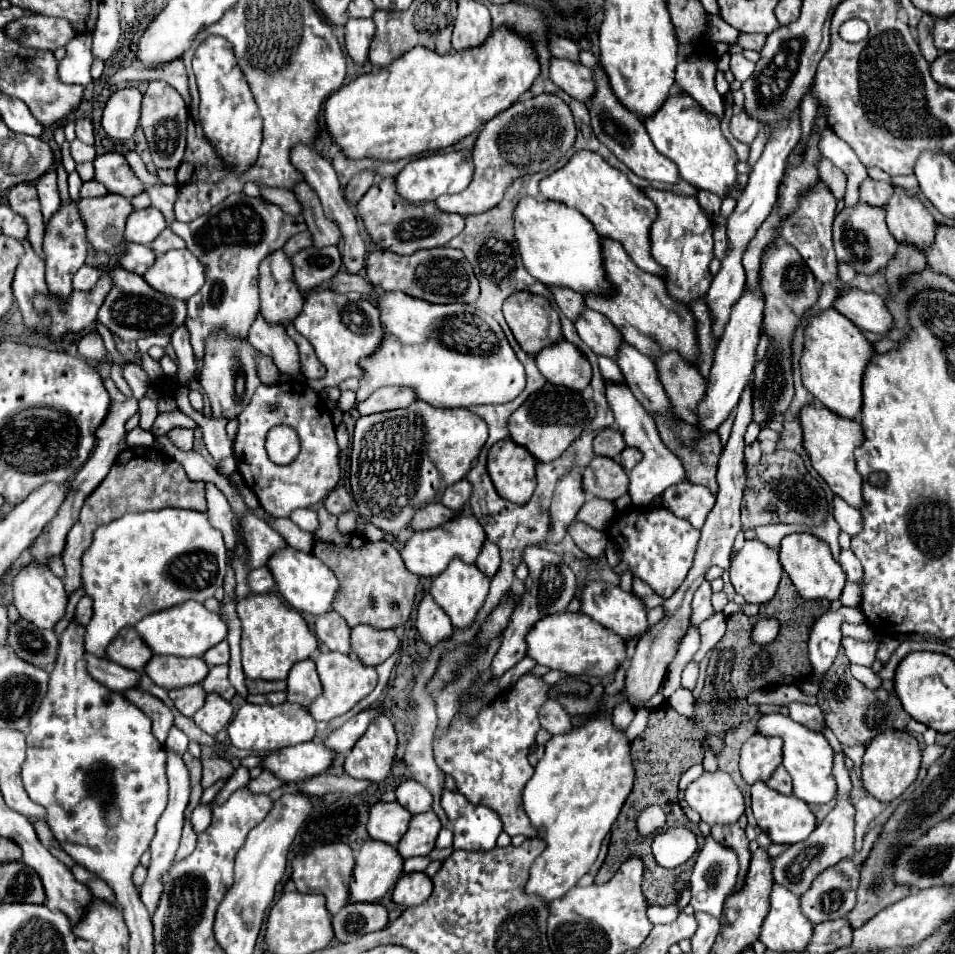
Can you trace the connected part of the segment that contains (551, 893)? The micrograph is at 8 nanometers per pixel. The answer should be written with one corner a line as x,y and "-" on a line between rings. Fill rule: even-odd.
597,712
589,716
585,724
571,728
565,734
551,736
551,740
545,744
545,756
537,762
535,774
523,790
523,806
527,810
527,816
539,830
539,838
545,838
547,842
545,852
531,866
531,876
525,886
529,894
539,894
545,902
551,902
555,898
563,898
563,894
567,894
567,890
579,882
579,878
595,862
603,838
611,830
623,802
633,790
633,780
635,770
631,742
623,730
613,726
609,714

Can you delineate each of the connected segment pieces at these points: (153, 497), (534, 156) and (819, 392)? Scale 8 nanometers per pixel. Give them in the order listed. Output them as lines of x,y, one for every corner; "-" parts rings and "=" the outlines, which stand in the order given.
153,448
123,450
117,462
113,464
113,468
109,470
109,474
105,476
105,480
85,498
79,518
67,534
67,542
61,552
61,560
65,566
65,576
61,578
61,582
65,586
65,592
73,594
81,586
79,562
81,562
83,550
91,544
95,528
121,518
125,512
145,512
145,510
161,510
161,508
189,508
189,510
205,512
207,510
205,482
189,480
187,474
183,474
183,468
175,462
165,466
165,456
157,454
157,450
=
551,94
533,96
513,104
511,108
489,120
481,130
473,148
475,174
471,184
455,196
451,194
439,198
435,202
437,208
459,216
471,216
471,214
481,214
491,206
497,206
503,200
507,186
515,178
521,178
525,174
535,174
557,164
557,160
563,158
567,150
573,146
575,134
577,130
569,106
559,102
559,98
=
835,308
807,318
807,326
803,332
803,354
799,360
803,386
813,394
817,402
843,418
859,420
861,416
861,380
871,356
873,348
867,338

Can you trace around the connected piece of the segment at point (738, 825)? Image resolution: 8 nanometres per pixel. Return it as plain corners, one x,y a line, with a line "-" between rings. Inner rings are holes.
745,814
735,822
735,824
725,824
725,826
711,826
711,836
717,842
723,842
725,846
731,846
737,854
739,854
739,866
743,866
743,870
739,872
739,886
743,886
743,878
751,860
749,854
749,840
745,836
745,826
747,826
747,818

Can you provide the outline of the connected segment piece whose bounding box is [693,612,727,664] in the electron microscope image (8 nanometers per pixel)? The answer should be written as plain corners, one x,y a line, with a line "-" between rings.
723,612
719,614
713,614
713,618
707,618
703,620
703,624
699,626
699,632
701,632
701,646
699,650
695,652
693,656
693,662
701,662
703,656
717,644
717,640
721,640
721,636
725,634
725,620
727,616

